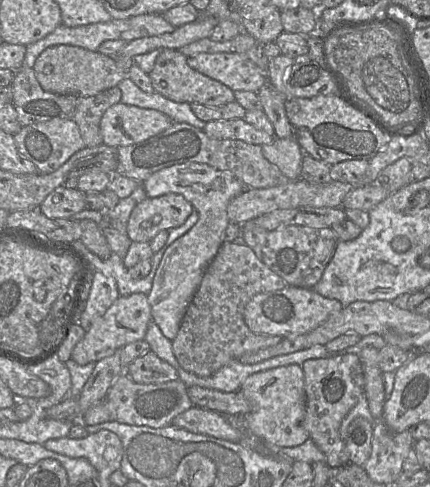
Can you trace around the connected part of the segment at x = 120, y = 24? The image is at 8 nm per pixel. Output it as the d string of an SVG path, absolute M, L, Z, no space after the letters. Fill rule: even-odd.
M129 18L111 19L108 22L92 23L77 27L60 24L53 32L37 42L26 46L22 67L33 68L38 56L54 45L72 45L91 51L107 40L119 39L122 32L129 29Z

